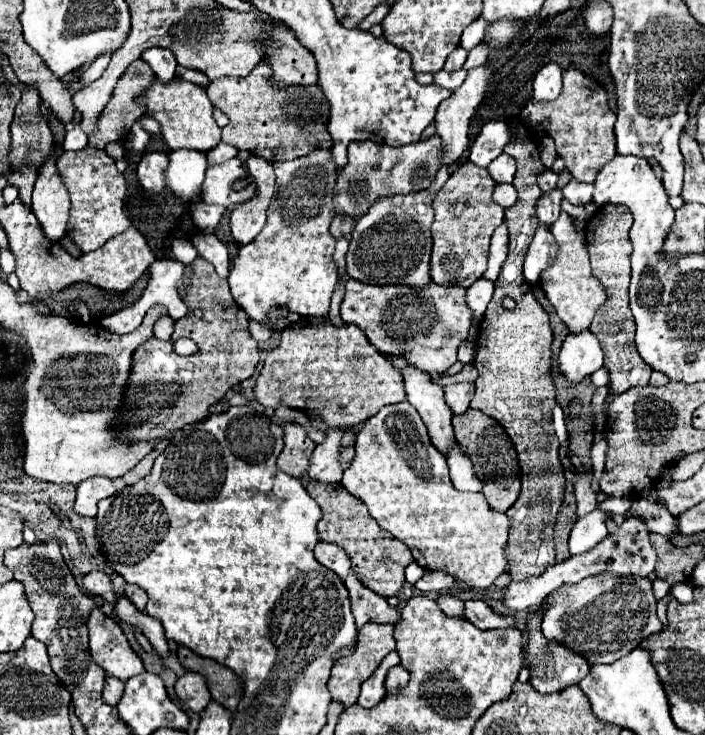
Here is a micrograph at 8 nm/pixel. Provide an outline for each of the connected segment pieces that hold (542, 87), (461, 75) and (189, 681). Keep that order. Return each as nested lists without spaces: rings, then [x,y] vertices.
[[[545,66],[537,72],[533,80],[533,100],[535,102],[551,102],[561,92],[561,68],[559,66]]]
[[[439,70],[437,74],[433,74],[433,78],[443,78],[443,88],[447,88],[447,90],[455,90],[457,86],[461,86],[461,82],[465,80],[465,76],[467,76],[465,70],[459,70],[459,72]]]
[[[185,672],[175,684],[175,694],[177,694],[179,704],[187,706],[187,710],[191,710],[195,714],[203,712],[207,702],[211,700],[205,678],[197,672]]]

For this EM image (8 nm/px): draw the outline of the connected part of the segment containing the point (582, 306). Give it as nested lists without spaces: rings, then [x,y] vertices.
[[[563,212],[559,216],[559,220],[553,224],[551,232],[561,250],[555,258],[555,264],[541,274],[541,288],[545,290],[549,302],[557,310],[559,318],[563,318],[563,322],[567,324],[569,332],[581,332],[581,330],[589,328],[595,310],[601,306],[601,302],[605,302],[605,292],[603,292],[601,284],[597,282],[597,278],[593,278],[593,274],[591,274],[587,242],[571,226],[571,216],[567,212]]]

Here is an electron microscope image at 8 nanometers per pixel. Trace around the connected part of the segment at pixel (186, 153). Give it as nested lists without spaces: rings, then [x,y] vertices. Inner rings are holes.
[[[171,150],[167,158],[167,190],[171,190],[181,202],[197,200],[205,178],[205,154],[197,150]]]

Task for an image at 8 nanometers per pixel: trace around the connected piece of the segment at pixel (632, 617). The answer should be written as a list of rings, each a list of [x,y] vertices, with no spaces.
[[[597,574],[597,576],[583,578],[577,584],[565,584],[545,598],[545,602],[539,606],[539,610],[543,612],[541,632],[547,640],[555,640],[563,644],[565,648],[573,650],[575,654],[583,656],[591,666],[611,664],[627,656],[631,650],[635,650],[643,638],[663,630],[663,624],[657,618],[655,606],[657,606],[657,600],[653,596],[651,582],[647,578],[621,578],[617,574]]]

